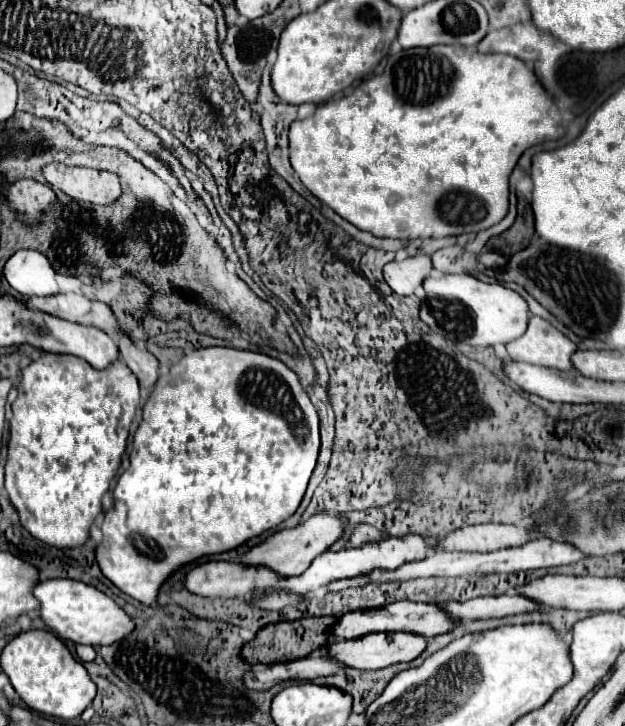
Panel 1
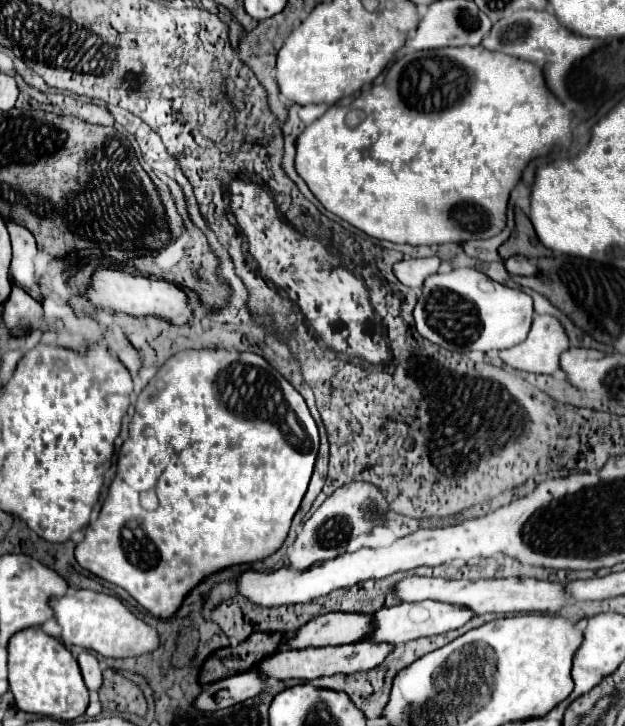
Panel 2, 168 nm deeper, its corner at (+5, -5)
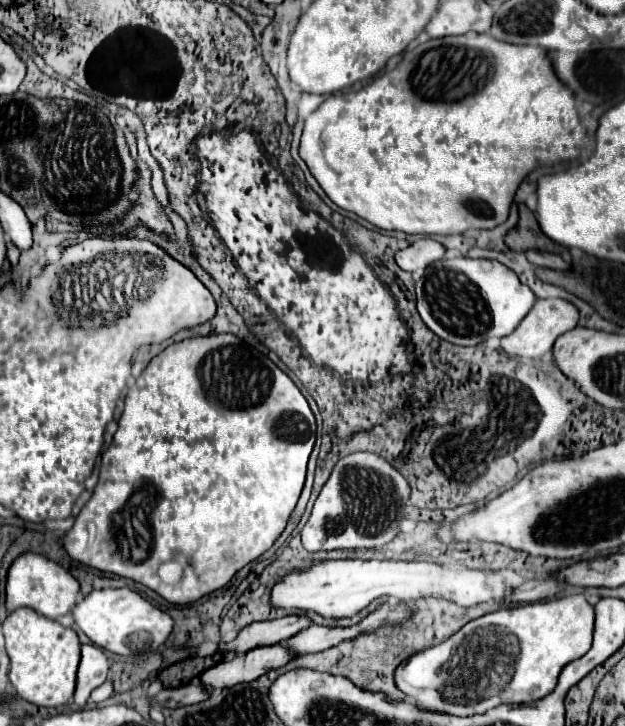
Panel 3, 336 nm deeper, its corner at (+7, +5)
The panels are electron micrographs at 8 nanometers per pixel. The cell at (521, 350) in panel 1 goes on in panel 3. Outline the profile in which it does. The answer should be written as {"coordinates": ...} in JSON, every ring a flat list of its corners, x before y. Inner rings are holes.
{"coordinates":[[537,299,533,309,527,313,527,317,523,317,523,321,517,325,517,329,501,339,501,347,511,357,513,355,527,357,527,359,541,357,543,353,553,349,553,343,561,333,567,333,573,327,577,327,577,321,579,321,579,311,573,303,569,303,565,299]]}

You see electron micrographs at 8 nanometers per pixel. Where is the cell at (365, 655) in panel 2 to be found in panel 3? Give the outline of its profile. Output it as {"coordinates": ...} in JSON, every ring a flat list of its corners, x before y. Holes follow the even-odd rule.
{"coordinates":[[281,643,275,647,259,647,259,649,251,649,243,655,233,655,227,661,225,659,219,661,217,665,203,671,199,681,201,681,203,689,207,689,207,691,227,689,237,683,255,681,255,677,261,677,269,669,285,665,291,659,293,659,293,655,289,655]]}

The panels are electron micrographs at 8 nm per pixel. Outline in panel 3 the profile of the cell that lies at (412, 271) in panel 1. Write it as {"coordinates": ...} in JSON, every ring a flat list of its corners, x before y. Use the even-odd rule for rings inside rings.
{"coordinates":[[425,237,425,239,415,241,413,245,397,251,395,261,403,271,415,273,415,271,423,271,433,261,443,259,443,255,445,255,445,247,441,243]]}

